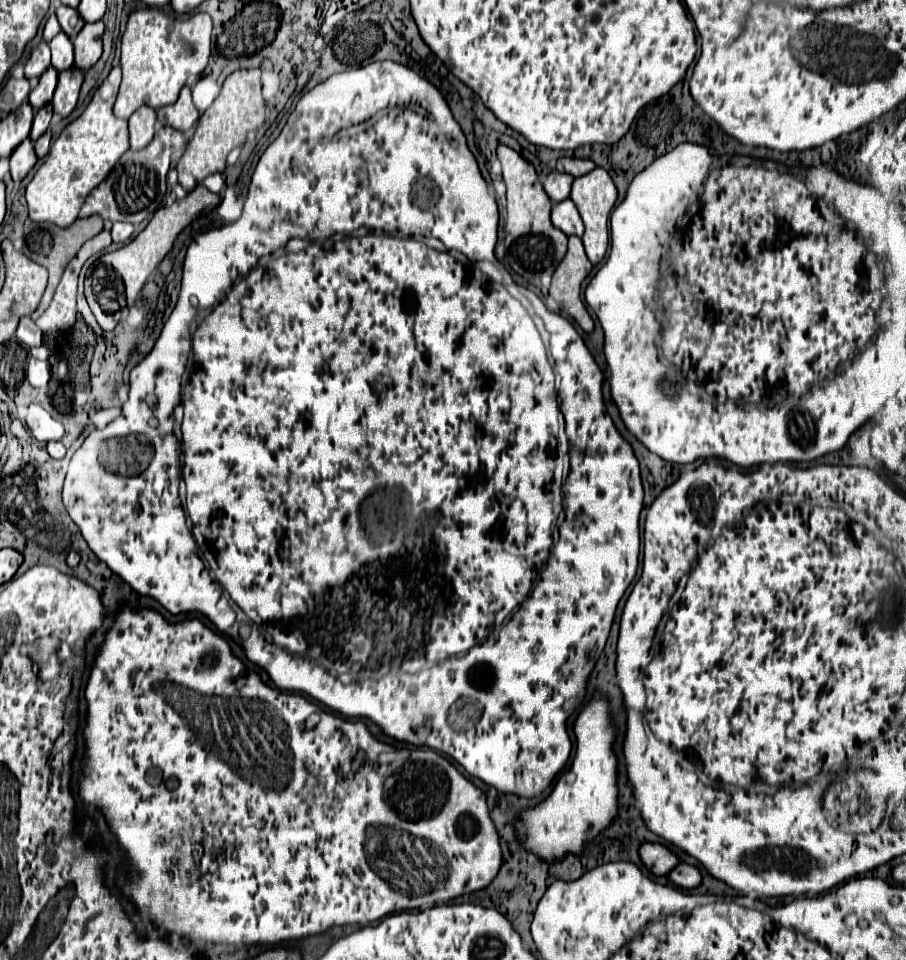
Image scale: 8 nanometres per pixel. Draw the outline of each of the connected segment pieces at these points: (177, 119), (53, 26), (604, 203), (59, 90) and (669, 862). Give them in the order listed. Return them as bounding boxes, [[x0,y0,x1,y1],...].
[[157,86,199,130],[43,14,61,42],[569,168,617,264],[51,68,83,118],[639,842,679,876]]

